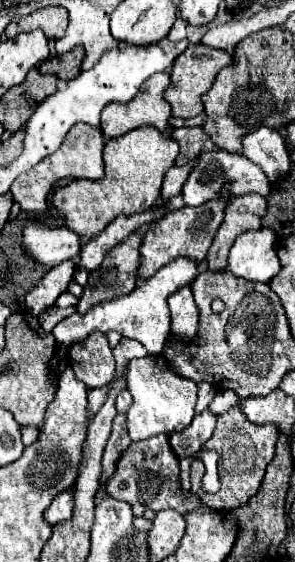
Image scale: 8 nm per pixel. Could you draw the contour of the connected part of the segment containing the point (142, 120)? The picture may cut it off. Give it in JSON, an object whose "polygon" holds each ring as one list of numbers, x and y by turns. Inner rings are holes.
{"polygon":[[169,73,151,75,133,101,125,105,107,105,101,113,101,131,105,133,105,137,119,137,143,125,153,125,155,129,165,131,171,117,171,105,165,103,163,93,169,83]]}

